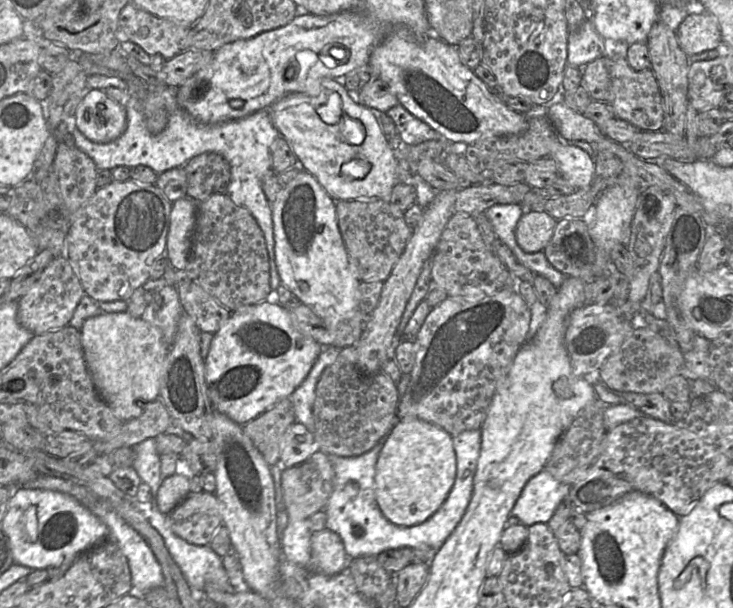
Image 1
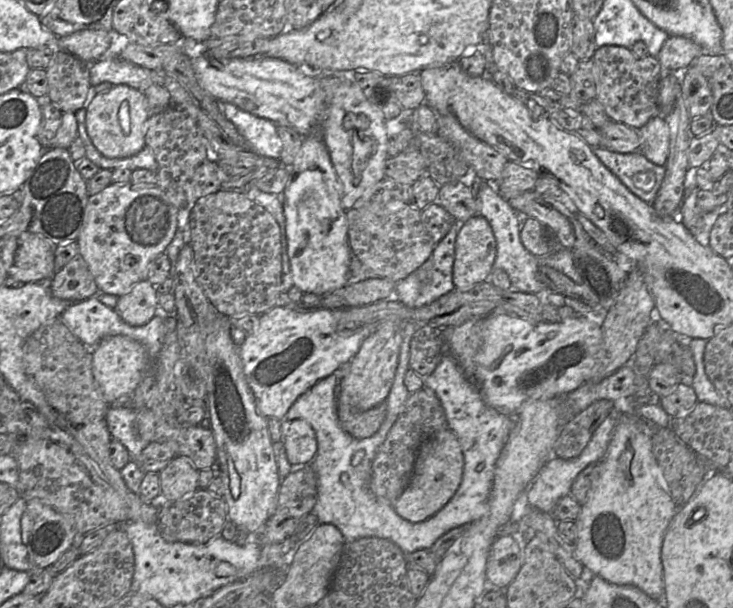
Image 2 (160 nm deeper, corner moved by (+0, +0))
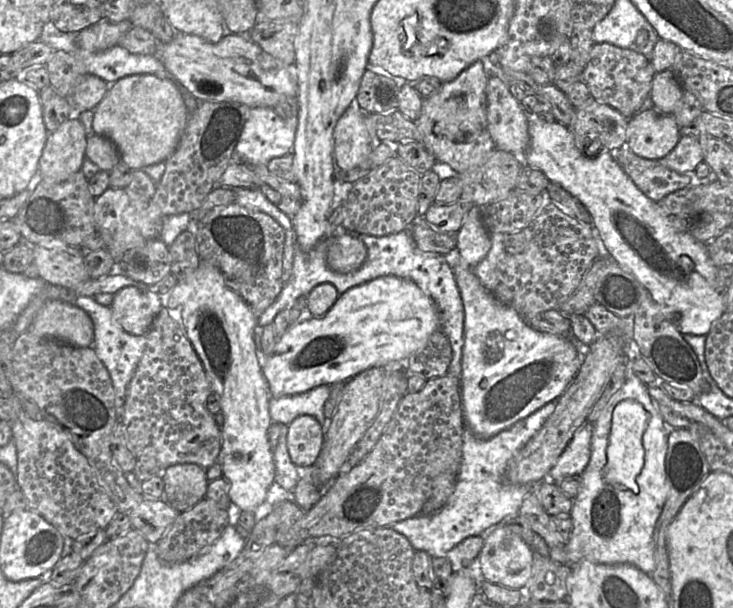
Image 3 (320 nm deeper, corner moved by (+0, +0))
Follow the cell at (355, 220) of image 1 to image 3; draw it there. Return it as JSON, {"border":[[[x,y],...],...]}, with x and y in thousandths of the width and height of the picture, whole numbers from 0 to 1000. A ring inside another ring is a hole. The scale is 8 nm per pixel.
{"border":[[[578,355],[565,360],[559,380],[568,406],[577,414],[608,419],[623,406],[623,385],[596,380]]]}

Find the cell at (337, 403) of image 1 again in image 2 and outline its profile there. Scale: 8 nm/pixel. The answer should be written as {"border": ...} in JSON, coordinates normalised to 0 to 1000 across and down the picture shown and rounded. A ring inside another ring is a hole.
{"border":[[[525,658],[502,674],[479,671],[475,664],[460,661],[460,681],[467,706],[487,722],[498,722],[513,712],[527,686],[527,678]]]}

